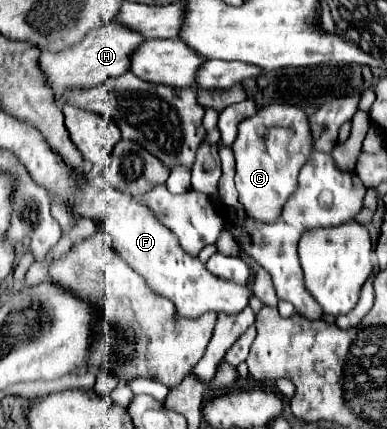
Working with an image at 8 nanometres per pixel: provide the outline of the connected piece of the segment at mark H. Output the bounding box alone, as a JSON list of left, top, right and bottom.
[39,21,143,101]

